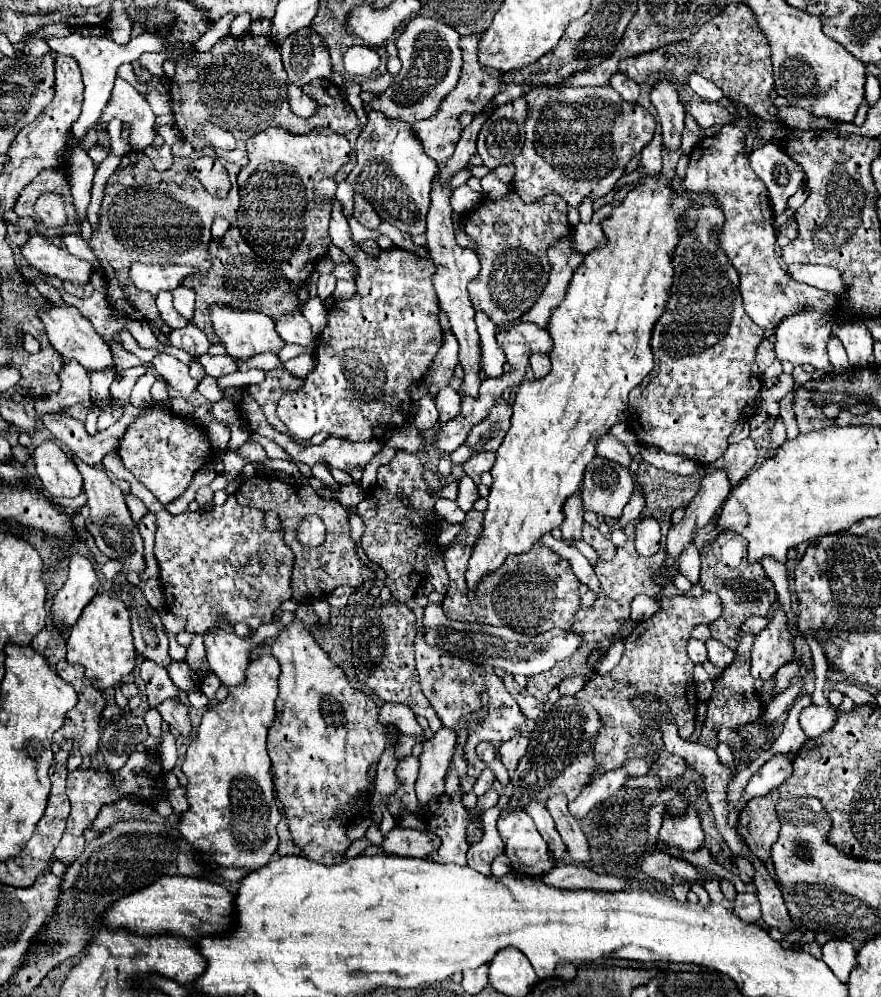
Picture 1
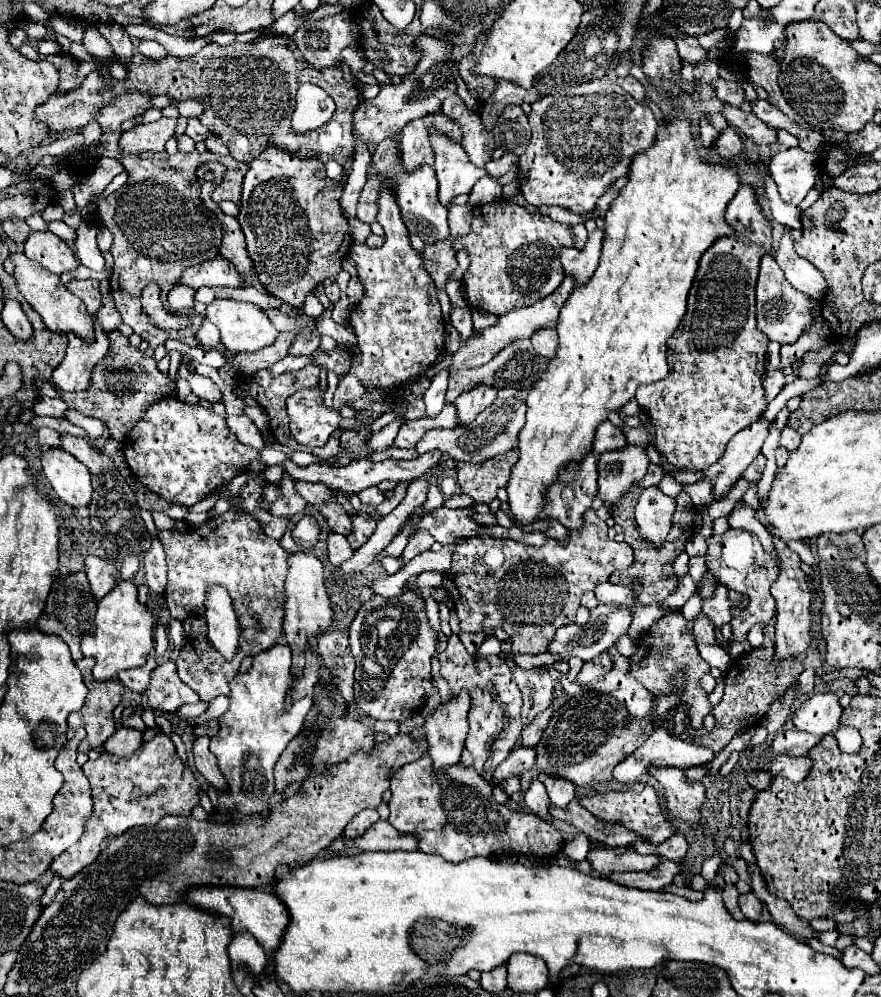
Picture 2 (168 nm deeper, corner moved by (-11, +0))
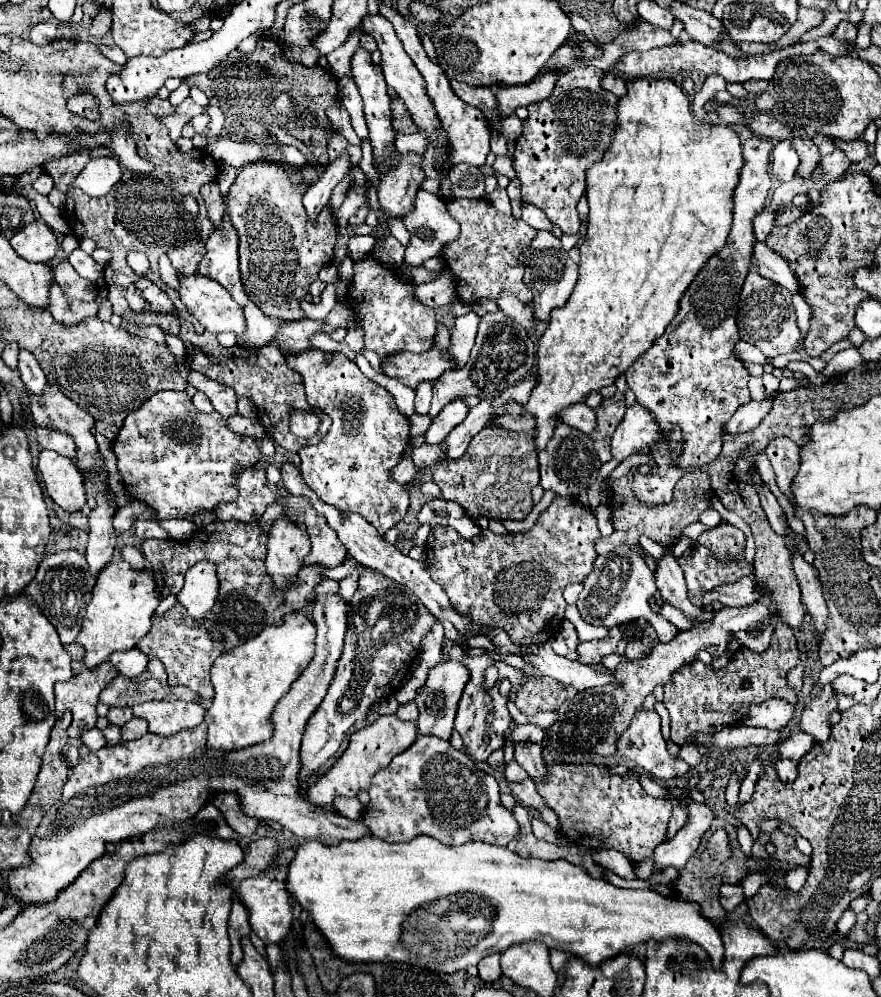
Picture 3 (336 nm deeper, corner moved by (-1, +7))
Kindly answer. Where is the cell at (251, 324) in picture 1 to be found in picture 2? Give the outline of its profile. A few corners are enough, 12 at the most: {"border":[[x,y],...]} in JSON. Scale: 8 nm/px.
{"border":[[215,299],[205,317],[237,353],[271,345],[277,329],[253,303]]}

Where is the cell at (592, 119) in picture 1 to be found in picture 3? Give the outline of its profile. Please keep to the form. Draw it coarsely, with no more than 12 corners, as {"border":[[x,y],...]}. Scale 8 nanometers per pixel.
{"border":[[583,64],[527,106],[513,168],[523,202],[579,232],[585,172],[619,98]]}

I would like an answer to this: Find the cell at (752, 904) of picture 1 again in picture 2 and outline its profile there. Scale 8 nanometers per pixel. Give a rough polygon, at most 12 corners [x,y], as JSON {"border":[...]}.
{"border":[[739,895],[739,907],[749,921],[761,915],[755,895]]}

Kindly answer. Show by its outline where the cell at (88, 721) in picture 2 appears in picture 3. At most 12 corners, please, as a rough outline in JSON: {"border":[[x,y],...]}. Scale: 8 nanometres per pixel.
{"border":[[73,642],[73,678],[57,684],[57,718],[71,710],[69,736],[95,728],[99,694],[119,672],[105,662],[89,670]]}

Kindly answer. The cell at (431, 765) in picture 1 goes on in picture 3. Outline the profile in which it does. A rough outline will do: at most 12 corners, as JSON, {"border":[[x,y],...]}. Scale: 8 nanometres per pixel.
{"border":[[439,662],[419,688],[419,734],[449,740],[469,670]]}

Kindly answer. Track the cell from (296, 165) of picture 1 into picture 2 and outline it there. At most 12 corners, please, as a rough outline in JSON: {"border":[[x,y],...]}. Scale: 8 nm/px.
{"border":[[315,157],[249,163],[239,219],[267,295],[301,309],[353,239]]}

